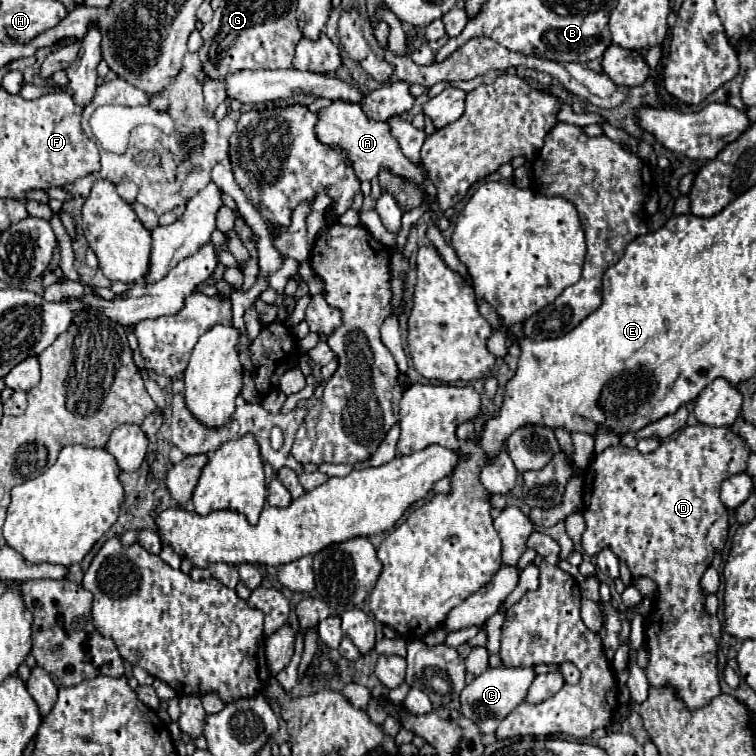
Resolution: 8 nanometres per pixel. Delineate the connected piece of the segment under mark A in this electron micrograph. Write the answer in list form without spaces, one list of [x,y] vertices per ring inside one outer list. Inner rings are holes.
[[[332,102],[330,106],[324,106],[318,110],[318,122],[316,122],[316,138],[318,142],[326,146],[336,146],[346,154],[348,164],[354,168],[358,180],[372,180],[380,170],[390,170],[398,176],[406,176],[414,184],[422,188],[422,170],[410,164],[410,160],[402,154],[398,142],[390,136],[390,128],[386,122],[370,120],[364,110],[358,104],[346,104],[346,102]]]

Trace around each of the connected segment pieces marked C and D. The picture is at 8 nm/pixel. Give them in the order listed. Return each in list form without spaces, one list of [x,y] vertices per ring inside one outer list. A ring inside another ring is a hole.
[[[500,666],[500,668],[488,668],[486,672],[482,672],[480,676],[476,676],[460,694],[460,712],[470,718],[474,724],[478,724],[482,734],[494,734],[500,720],[504,720],[518,704],[522,704],[526,700],[526,694],[530,690],[530,684],[534,680],[536,672],[532,666],[526,668],[508,668],[508,666]]]
[[[696,424],[696,426],[686,426],[682,428],[674,438],[670,438],[668,442],[660,442],[660,446],[650,452],[650,454],[642,454],[638,452],[636,448],[626,448],[622,444],[616,444],[616,446],[610,446],[606,448],[604,452],[596,454],[594,460],[590,462],[588,466],[588,474],[584,474],[584,520],[586,520],[586,530],[582,534],[582,548],[588,556],[596,556],[602,548],[610,548],[618,560],[626,562],[632,576],[638,578],[638,576],[646,576],[646,578],[652,578],[658,586],[658,594],[654,598],[654,608],[652,612],[646,616],[646,622],[644,622],[644,642],[646,642],[646,648],[648,648],[648,654],[650,654],[650,660],[648,660],[648,666],[646,666],[646,678],[648,678],[648,684],[652,688],[674,688],[676,690],[676,698],[682,700],[686,704],[688,710],[698,710],[702,706],[708,706],[718,694],[720,694],[720,666],[718,666],[718,644],[720,644],[720,636],[722,636],[722,624],[718,620],[718,616],[710,616],[704,612],[704,602],[706,602],[706,592],[702,590],[700,586],[700,580],[704,576],[704,572],[708,570],[708,566],[712,564],[714,556],[720,554],[720,550],[724,548],[726,540],[728,540],[728,510],[726,506],[722,504],[720,500],[720,486],[726,478],[734,476],[734,474],[740,474],[740,472],[746,472],[746,462],[748,462],[748,456],[750,456],[750,448],[748,444],[736,434],[730,430],[730,426],[722,426],[722,428],[714,428],[714,426],[706,426],[706,424]]]

